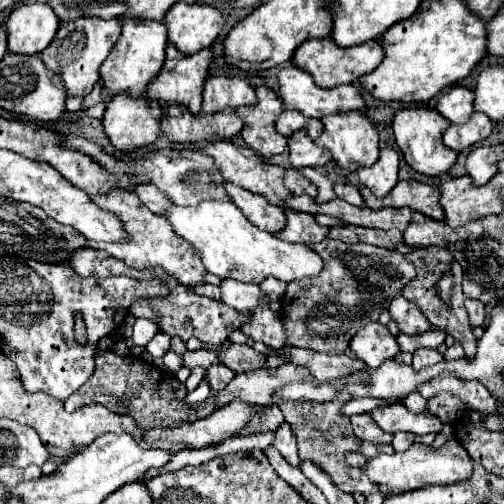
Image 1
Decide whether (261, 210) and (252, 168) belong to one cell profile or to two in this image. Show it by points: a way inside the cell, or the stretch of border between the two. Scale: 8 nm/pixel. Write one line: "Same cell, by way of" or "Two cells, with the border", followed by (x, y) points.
Two cells, with the border (226, 181), (230, 181), (251, 193), (261, 195), (271, 205), (286, 208)

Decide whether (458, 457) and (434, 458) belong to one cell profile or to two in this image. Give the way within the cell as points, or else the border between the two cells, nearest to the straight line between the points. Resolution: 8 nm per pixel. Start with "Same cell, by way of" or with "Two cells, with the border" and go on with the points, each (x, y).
Same cell, by way of (446, 460)

